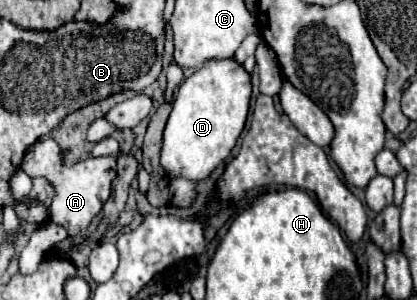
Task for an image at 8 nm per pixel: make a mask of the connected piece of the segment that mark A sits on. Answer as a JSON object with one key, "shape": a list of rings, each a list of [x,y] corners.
{"shape":[[[41,139],[27,149],[21,169],[25,169],[25,173],[29,173],[31,177],[49,179],[49,183],[55,189],[55,199],[53,199],[49,217],[57,225],[63,225],[69,237],[77,237],[81,229],[89,227],[89,223],[103,209],[103,203],[109,199],[111,181],[117,175],[117,159],[115,157],[89,157],[71,167],[65,167],[60,151],[59,145],[53,139]]]}

